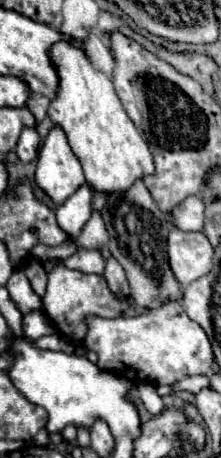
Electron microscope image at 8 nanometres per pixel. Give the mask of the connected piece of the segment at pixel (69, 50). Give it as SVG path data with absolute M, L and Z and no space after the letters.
M58 41L50 47L50 63L58 73L56 97L48 105L48 117L58 125L82 163L86 181L102 193L126 191L136 179L152 175L154 163L148 143L128 119L112 81L86 55L84 47L70 41Z

